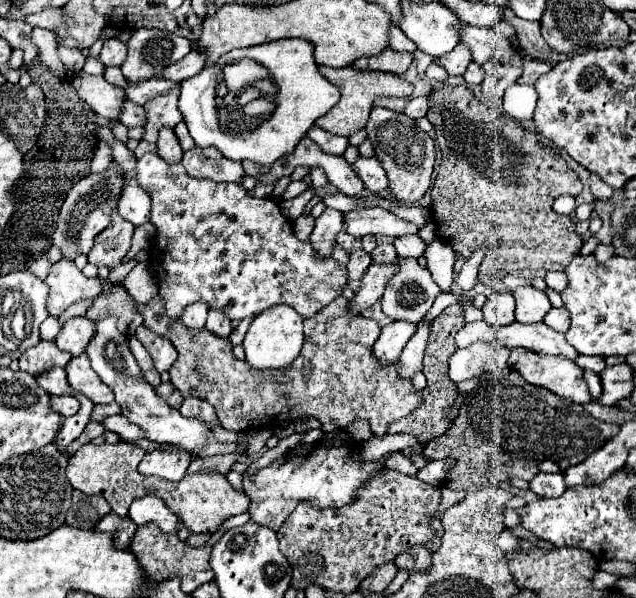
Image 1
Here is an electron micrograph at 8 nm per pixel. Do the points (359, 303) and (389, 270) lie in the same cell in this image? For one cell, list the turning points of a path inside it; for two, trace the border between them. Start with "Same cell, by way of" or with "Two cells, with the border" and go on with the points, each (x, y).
Same cell, by way of (373, 283)

